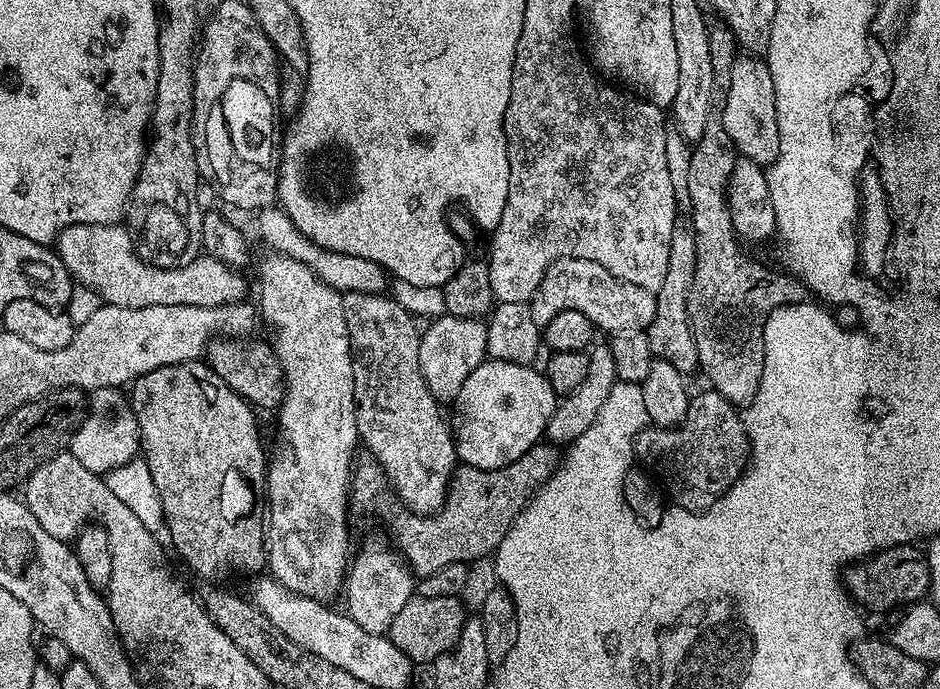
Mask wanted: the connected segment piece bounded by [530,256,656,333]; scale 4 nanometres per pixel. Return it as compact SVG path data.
M563 256L546 270L538 290L532 296L530 307L534 314L534 322L545 325L562 310L578 308L612 308L612 329L617 332L639 332L647 329L654 318L656 297L653 292L642 286L634 286L634 282L626 282L622 278L614 278L606 266L598 266L598 262L590 262L586 258Z

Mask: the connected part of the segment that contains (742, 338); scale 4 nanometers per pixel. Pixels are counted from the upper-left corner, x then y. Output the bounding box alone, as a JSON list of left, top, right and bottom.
[688,208,805,406]

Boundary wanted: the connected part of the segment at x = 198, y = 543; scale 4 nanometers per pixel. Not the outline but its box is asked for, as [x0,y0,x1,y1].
[131,360,268,576]

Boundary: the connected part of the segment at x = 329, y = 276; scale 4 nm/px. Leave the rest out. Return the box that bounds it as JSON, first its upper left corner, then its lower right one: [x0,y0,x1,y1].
[256,206,390,294]

